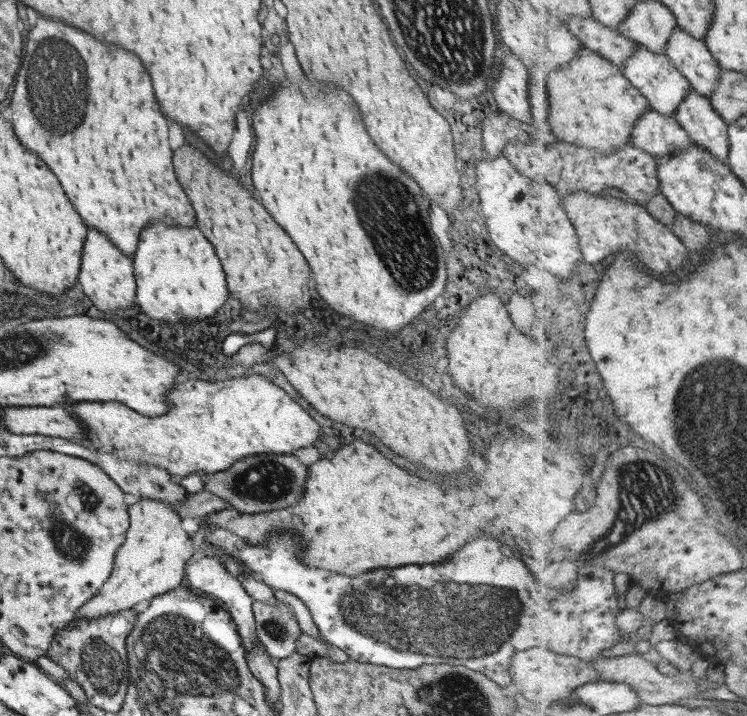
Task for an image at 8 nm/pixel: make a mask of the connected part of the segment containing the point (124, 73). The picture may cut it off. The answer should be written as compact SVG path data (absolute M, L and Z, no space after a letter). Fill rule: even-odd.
M38 15L15 77L10 103L14 133L26 150L38 154L50 166L88 229L102 230L118 250L132 257L141 232L150 222L194 226L194 210L172 170L174 152L168 144L168 120L154 100L150 76L134 54L106 46L86 32Z

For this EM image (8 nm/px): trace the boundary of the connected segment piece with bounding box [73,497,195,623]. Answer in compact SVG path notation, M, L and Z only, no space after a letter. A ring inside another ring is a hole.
M147 497L131 499L128 512L129 529L116 553L112 574L89 602L78 609L73 619L76 623L133 609L142 600L150 601L155 596L185 585L184 564L193 558L195 550L192 535L180 526L181 516L170 503Z

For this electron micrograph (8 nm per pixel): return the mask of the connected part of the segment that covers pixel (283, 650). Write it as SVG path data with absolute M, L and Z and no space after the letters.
M256 600L252 606L256 635L275 661L296 653L296 640L302 634L296 612L284 603L268 605Z

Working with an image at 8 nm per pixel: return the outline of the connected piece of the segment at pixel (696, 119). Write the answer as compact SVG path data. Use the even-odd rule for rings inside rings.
M695 88L677 110L676 117L689 131L694 144L708 148L722 161L729 161L731 140L729 124L717 111L710 97Z

